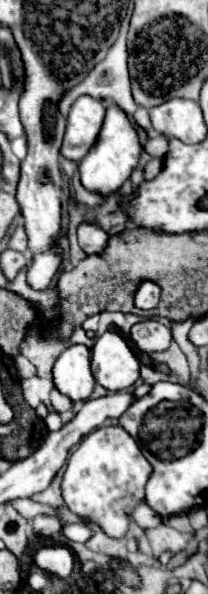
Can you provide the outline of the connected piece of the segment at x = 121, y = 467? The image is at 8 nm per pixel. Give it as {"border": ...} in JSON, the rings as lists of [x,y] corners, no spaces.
{"border":[[[105,426],[83,438],[69,456],[63,474],[63,500],[79,518],[97,524],[111,538],[121,538],[131,522],[133,508],[143,502],[143,490],[151,476],[151,464],[143,458],[137,442],[121,426]]]}

